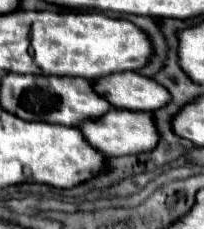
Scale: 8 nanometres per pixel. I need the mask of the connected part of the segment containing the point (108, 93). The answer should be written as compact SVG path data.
M112 73L96 81L96 93L106 97L110 104L115 108L124 108L132 111L156 111L172 101L172 95L164 85L158 81L138 75L138 73Z

